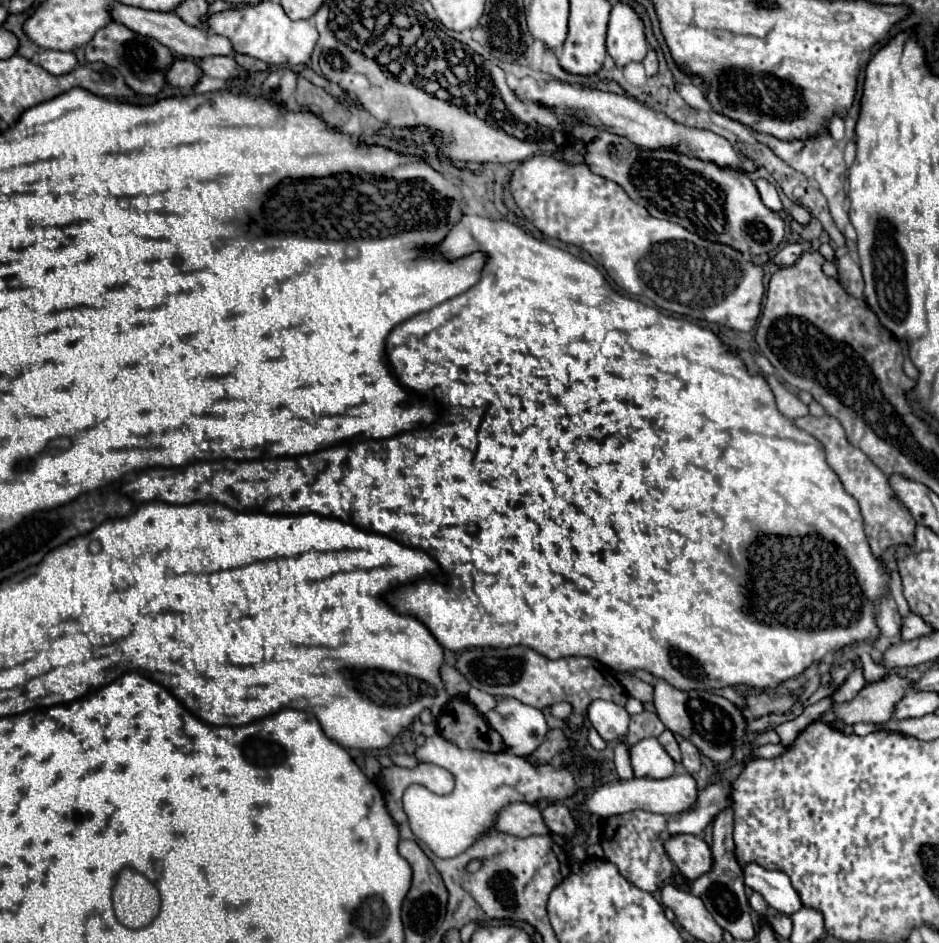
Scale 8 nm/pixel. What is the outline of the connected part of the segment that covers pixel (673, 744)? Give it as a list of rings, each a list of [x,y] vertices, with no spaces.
[[[664,730],[662,736],[658,738],[658,742],[664,746],[664,750],[670,754],[670,758],[672,758],[676,764],[682,760],[682,756],[680,756],[680,748],[678,748],[678,742],[676,742],[676,738],[674,738],[674,734],[672,734],[670,730]]]

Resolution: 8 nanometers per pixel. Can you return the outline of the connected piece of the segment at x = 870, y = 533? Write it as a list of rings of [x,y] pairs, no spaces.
[[[806,414],[802,418],[796,418],[794,424],[824,444],[826,462],[830,462],[830,468],[842,480],[846,492],[858,500],[860,510],[862,510],[862,518],[864,518],[864,532],[866,532],[872,554],[876,558],[880,558],[892,546],[912,544],[914,542],[914,528],[916,528],[912,514],[892,492],[888,476],[878,466],[874,466],[872,460],[860,448],[852,446],[846,440],[846,434],[844,434],[844,428],[840,426],[840,422],[836,422],[836,418],[830,418],[830,416],[816,418],[812,414]]]

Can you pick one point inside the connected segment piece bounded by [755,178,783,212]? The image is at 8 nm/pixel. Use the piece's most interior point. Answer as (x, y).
(767, 191)

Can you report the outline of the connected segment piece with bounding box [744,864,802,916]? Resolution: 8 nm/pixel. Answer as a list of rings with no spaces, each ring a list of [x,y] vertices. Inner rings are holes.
[[[748,864],[744,870],[746,886],[760,892],[764,900],[782,914],[794,914],[802,908],[798,892],[792,888],[790,878],[778,870],[766,870],[758,864]]]

